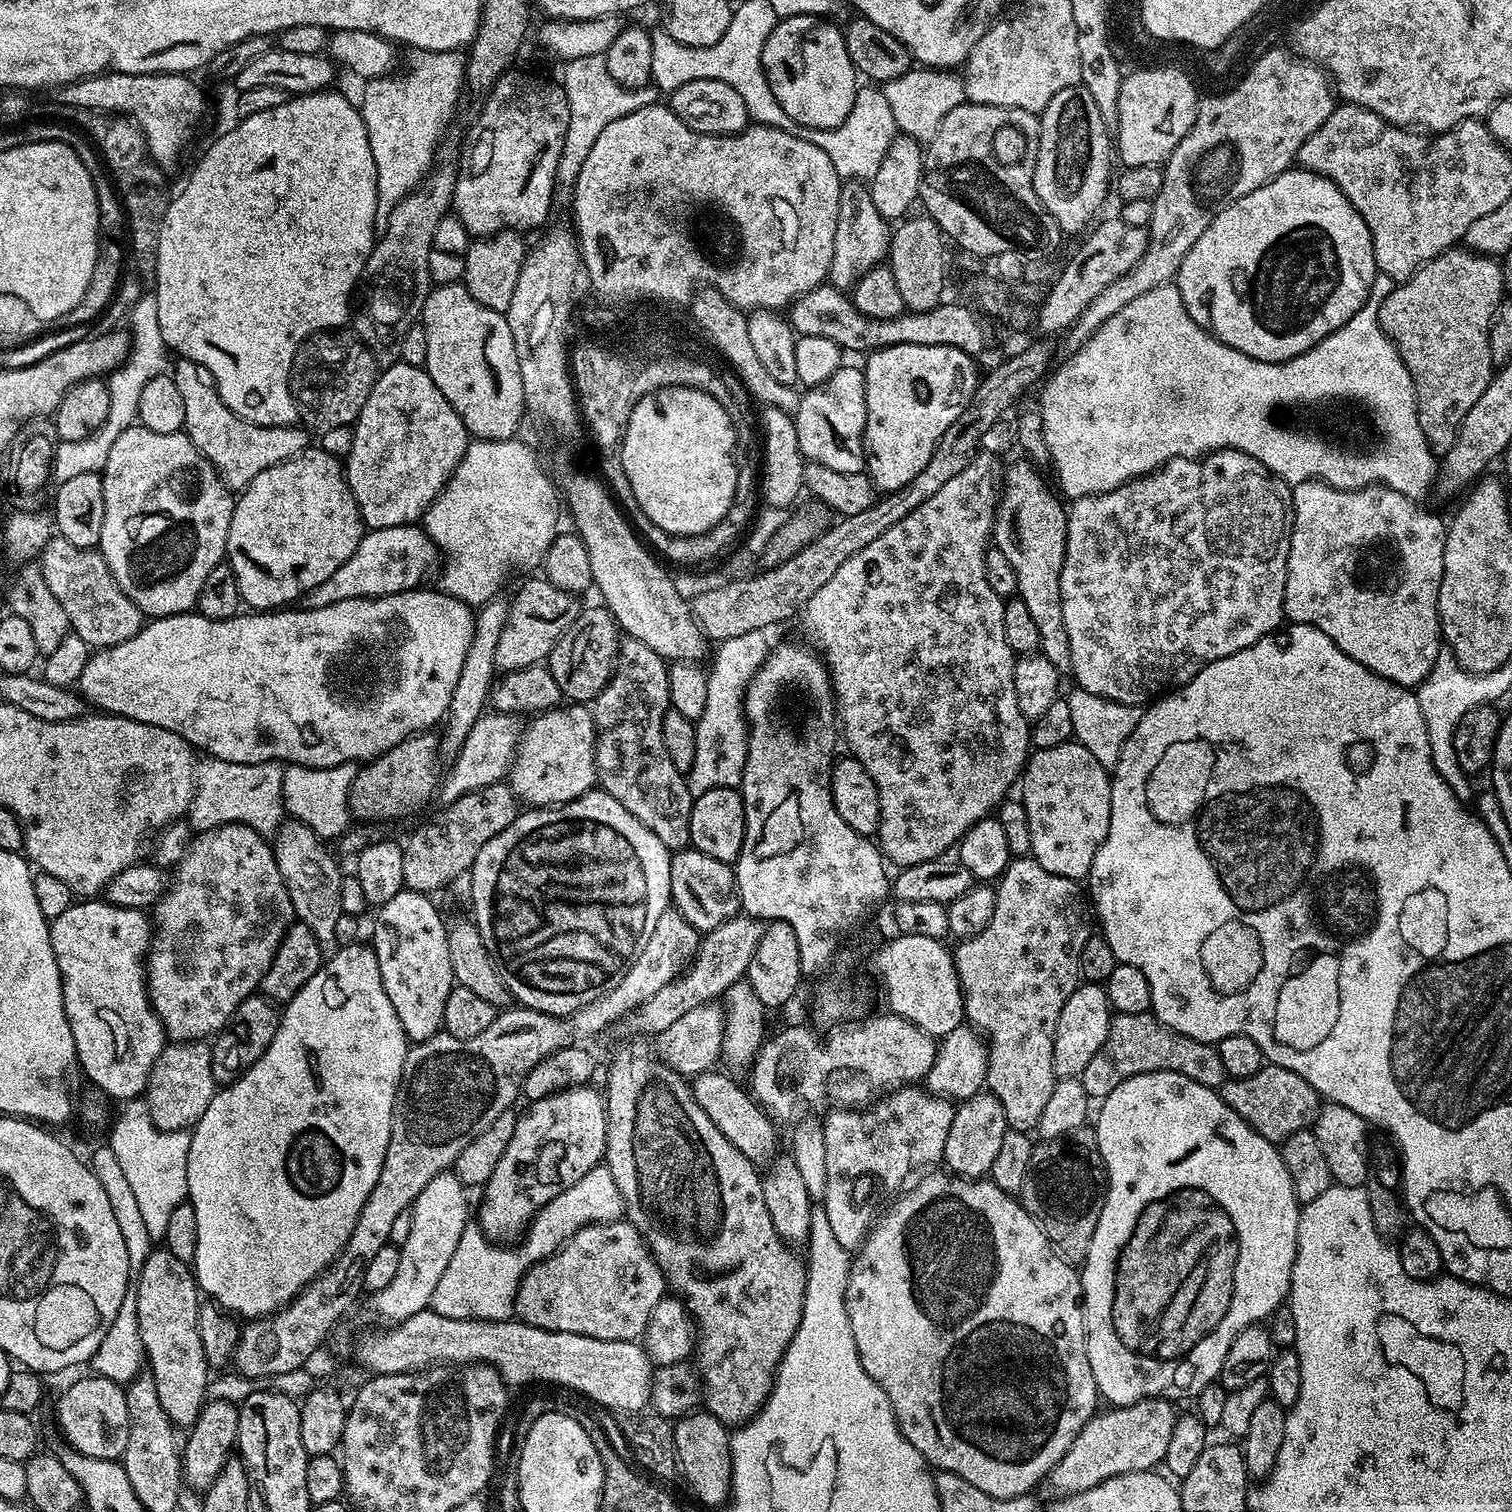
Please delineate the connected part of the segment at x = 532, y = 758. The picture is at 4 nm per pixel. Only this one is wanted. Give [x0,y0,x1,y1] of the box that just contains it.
[510,702,597,806]

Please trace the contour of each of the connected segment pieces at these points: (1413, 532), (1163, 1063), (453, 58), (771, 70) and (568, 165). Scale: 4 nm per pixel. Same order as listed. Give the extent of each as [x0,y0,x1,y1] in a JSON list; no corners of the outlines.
[[1284,482,1448,690],[1078,1011,1226,1102],[358,51,465,230],[762,16,858,128],[556,55,658,194]]

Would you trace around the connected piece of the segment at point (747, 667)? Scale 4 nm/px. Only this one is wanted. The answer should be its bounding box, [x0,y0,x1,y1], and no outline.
[686,630,770,797]

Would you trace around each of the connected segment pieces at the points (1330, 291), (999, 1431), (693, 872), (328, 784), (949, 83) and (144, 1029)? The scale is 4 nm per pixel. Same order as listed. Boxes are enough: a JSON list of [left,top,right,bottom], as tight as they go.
[[1174,166,1377,364],[844,1170,1098,1500],[670,846,741,934],[282,764,357,842],[883,66,965,142],[50,898,166,1102]]

